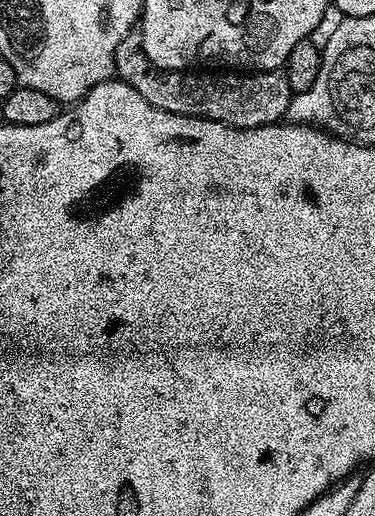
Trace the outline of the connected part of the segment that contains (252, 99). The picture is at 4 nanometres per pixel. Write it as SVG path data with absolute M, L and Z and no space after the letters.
M129 34L118 46L115 75L134 90L138 90L138 94L142 94L142 98L146 98L150 106L158 106L158 110L166 110L179 116L205 116L207 120L217 120L235 128L257 128L267 124L281 123L287 117L288 107L294 95L290 90L290 82L280 70L224 74L228 76L192 76L196 74L189 74L184 70L158 68L150 62L150 58L144 52L144 45L136 34Z

